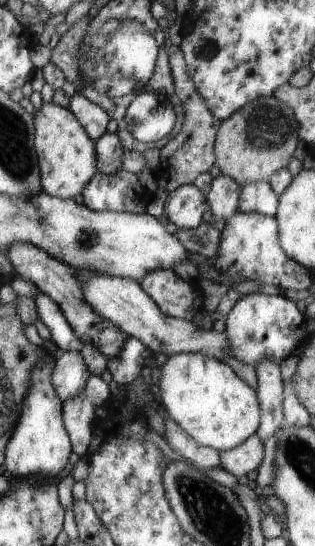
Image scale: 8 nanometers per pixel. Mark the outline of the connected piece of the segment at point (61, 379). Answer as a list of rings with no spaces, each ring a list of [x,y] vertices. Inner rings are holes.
[[[70,350],[63,351],[56,359],[50,380],[52,380],[58,398],[64,402],[84,392],[90,375],[81,350],[78,352]]]

